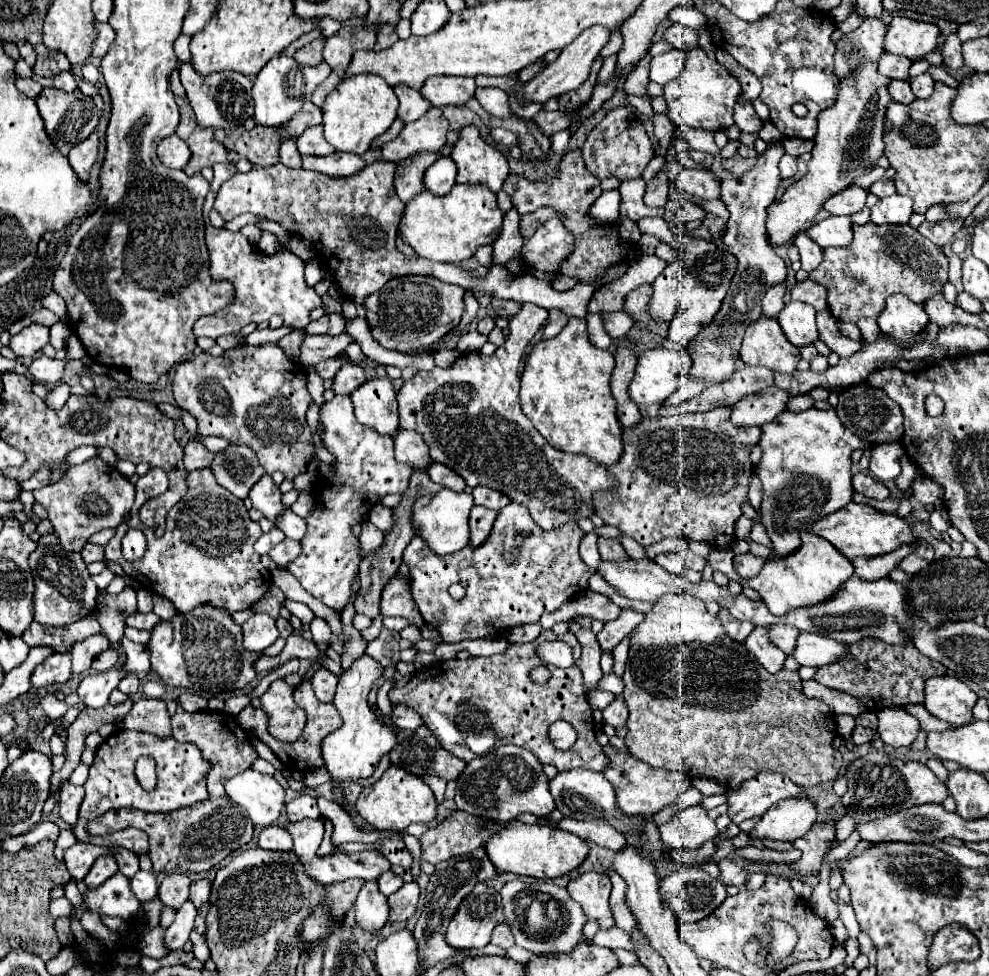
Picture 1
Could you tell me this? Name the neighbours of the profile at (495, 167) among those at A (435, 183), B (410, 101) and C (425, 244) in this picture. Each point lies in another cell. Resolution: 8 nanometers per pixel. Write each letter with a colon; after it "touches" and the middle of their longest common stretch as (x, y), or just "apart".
A: touches (456, 168)
B: apart
C: touches (478, 183)

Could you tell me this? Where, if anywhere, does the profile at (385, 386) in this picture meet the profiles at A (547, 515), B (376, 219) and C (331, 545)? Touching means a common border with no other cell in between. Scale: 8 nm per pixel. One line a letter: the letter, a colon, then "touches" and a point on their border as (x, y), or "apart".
A: touches (397, 410)
B: apart
C: touches (364, 423)

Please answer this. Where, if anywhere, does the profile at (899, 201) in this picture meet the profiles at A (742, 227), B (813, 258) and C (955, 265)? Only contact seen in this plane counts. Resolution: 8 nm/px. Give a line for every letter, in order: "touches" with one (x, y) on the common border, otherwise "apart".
A: apart
B: apart
C: apart

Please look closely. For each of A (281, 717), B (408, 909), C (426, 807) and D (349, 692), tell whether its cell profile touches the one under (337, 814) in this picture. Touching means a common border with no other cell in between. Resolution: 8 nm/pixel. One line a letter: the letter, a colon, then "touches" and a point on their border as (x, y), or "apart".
A: apart
B: apart
C: touches (387, 829)
D: touches (341, 806)

